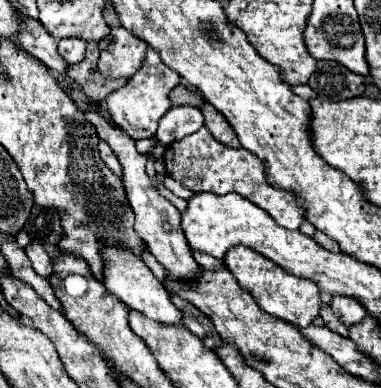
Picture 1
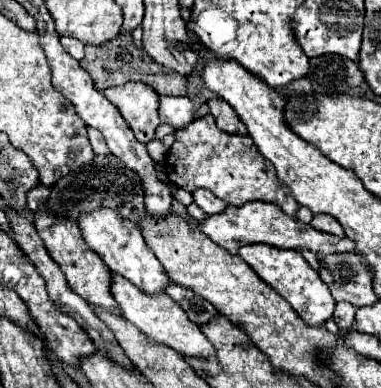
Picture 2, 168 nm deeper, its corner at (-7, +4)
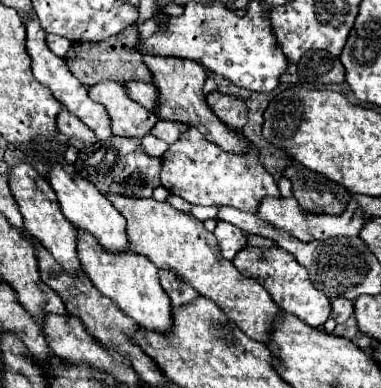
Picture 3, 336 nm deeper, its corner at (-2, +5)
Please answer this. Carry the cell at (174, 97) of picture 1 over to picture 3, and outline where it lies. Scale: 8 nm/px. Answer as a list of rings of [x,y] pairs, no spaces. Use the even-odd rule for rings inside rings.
[[[132,24],[132,26],[126,26],[114,38],[108,38],[106,42],[96,42],[96,44],[74,42],[64,58],[66,58],[70,72],[84,86],[94,86],[102,80],[116,80],[116,82],[122,82],[122,84],[126,84],[126,82],[148,82],[148,84],[152,84],[154,78],[152,78],[148,66],[142,62],[136,44],[138,44],[138,28],[136,28],[136,24]]]

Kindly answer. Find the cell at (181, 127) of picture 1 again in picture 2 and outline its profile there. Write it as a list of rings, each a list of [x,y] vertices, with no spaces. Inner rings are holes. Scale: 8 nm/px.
[[[159,97],[159,119],[161,123],[175,125],[177,129],[189,125],[193,121],[193,115],[197,113],[199,105],[195,105],[189,97]]]

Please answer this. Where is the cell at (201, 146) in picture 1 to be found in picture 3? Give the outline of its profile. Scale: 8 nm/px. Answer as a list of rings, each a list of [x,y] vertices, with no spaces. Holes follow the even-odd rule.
[[[188,126],[180,138],[164,152],[160,180],[168,192],[202,206],[226,204],[242,212],[256,212],[262,198],[280,198],[278,182],[262,166],[260,150],[256,144],[250,144],[244,152],[226,152],[214,142],[208,142],[206,136],[194,126]]]

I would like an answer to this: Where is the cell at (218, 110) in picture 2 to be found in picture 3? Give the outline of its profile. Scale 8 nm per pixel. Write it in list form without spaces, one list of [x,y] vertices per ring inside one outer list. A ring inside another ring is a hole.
[[[210,92],[206,96],[206,102],[210,110],[232,130],[242,130],[242,126],[246,124],[246,106],[242,100],[220,92]]]

